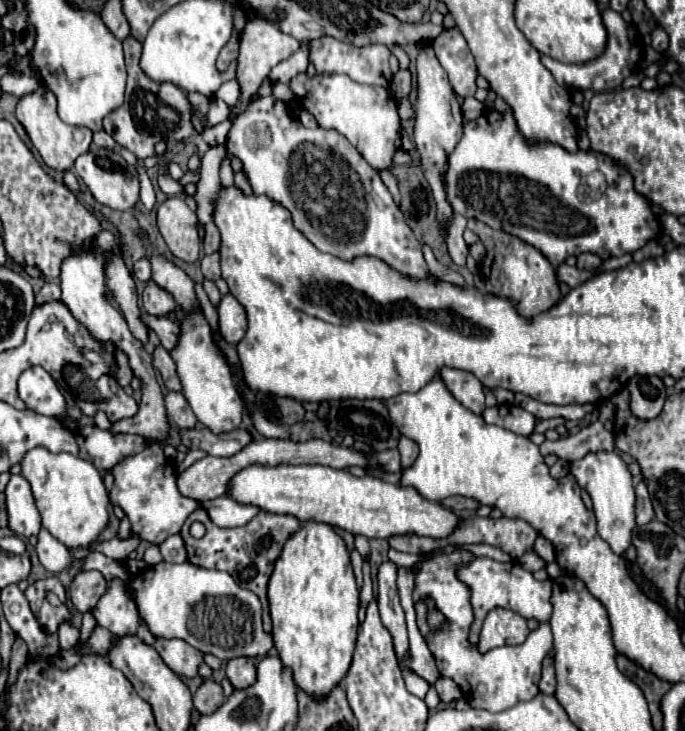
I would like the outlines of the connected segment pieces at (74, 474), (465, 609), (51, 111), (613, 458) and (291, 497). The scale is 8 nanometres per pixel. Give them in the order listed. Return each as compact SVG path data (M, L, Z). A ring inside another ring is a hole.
M44 447L30 449L22 463L22 477L30 483L36 507L46 527L58 541L72 547L90 545L108 523L108 493L96 467L70 453L50 453Z
M454 551L450 555L436 555L414 567L416 589L414 589L414 607L418 615L418 629L424 635L428 649L432 651L438 671L442 677L450 677L458 683L464 693L464 699L478 709L486 711L504 711L520 701L528 701L538 693L540 667L544 657L552 651L552 629L550 623L540 623L522 645L516 647L496 647L488 653L478 653L476 647L470 647L468 633L472 625L472 607L470 591L464 583L456 579L456 567L474 559L472 553ZM428 599L434 601L434 607L444 615L444 623L436 629L428 625Z
M38 81L38 89L24 95L18 105L16 105L16 119L22 123L22 127L26 129L32 145L36 147L36 151L40 153L40 157L44 159L44 163L50 169L56 171L66 171L74 165L76 157L88 151L88 145L92 141L92 131L84 129L84 127L72 127L68 123L64 123L58 117L56 111L56 95L50 89L44 89L44 83Z
M596 451L570 463L570 473L576 477L578 485L592 497L594 515L598 523L598 535L610 545L616 555L622 555L630 547L630 535L634 529L634 487L632 475L614 451Z
M248 465L228 481L226 495L240 505L292 515L298 521L322 521L368 539L390 539L394 535L448 537L462 521L440 503L424 499L414 487L392 485L374 475L354 477L346 469L338 471L324 465Z

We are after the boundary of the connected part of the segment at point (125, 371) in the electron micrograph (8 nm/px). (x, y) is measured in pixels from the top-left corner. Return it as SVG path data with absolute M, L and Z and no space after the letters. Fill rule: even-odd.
M116 351L116 363L118 363L116 381L118 381L122 387L130 385L130 381L134 379L134 373L132 373L132 369L130 369L130 365L128 365L128 357L126 357L122 351Z

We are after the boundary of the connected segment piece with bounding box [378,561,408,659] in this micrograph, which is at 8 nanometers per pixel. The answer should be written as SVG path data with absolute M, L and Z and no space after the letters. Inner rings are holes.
M392 561L382 563L378 569L378 605L382 623L386 625L386 629L394 639L396 655L398 659L402 659L404 653L408 651L408 633L396 587L396 565Z

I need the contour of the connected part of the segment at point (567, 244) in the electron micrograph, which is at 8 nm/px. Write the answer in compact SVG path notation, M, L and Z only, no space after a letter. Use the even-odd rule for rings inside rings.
M488 111L474 121L468 121L462 139L448 157L448 169L442 173L442 183L446 199L456 213L464 215L466 219L478 219L492 229L502 229L520 237L522 241L542 251L554 267L564 263L566 257L586 251L596 253L602 259L634 253L660 233L660 223L656 231L656 215L650 207L650 201L636 193L634 177L624 165L592 149L568 151L556 143L528 141L518 131L512 113ZM594 171L600 171L606 179L606 187L602 191L588 183L588 177Z

